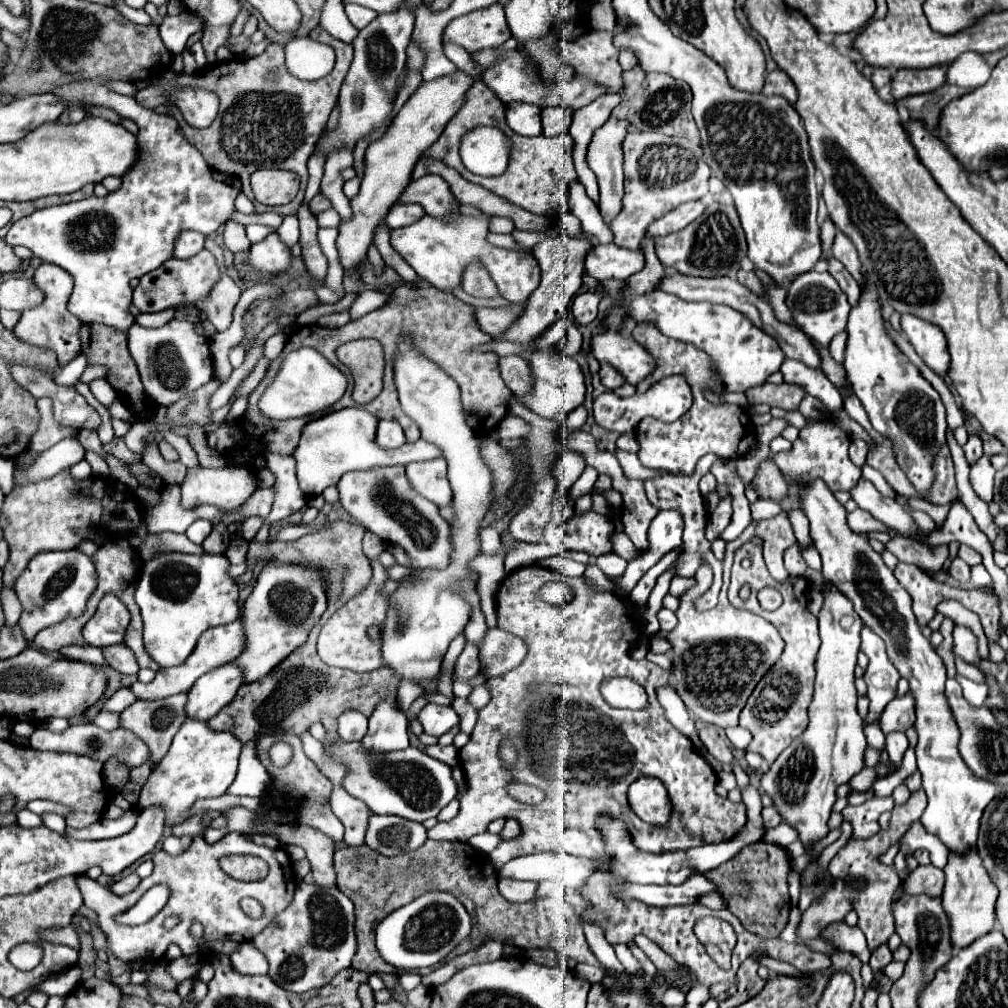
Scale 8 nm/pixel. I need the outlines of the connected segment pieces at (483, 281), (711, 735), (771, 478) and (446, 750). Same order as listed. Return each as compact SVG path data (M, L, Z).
M477 263L469 265L469 269L467 269L465 275L463 275L461 287L463 287L469 295L473 295L473 297L493 299L493 297L497 295L497 285L495 285L493 279L487 275L487 271L485 271L481 265L477 265Z
M713 725L703 727L703 729L699 731L699 737L701 737L703 745L707 747L707 751L709 751L717 761L721 761L721 763L731 763L731 759L733 759L731 747L727 745L725 737L719 733L717 727L713 727Z
M771 457L761 461L761 465L755 471L755 479L751 483L755 485L759 499L781 503L789 495L789 487L785 479L781 479L781 471L777 471L777 465L773 463Z
M431 745L431 747L425 749L425 753L429 753L431 757L435 757L435 759L447 763L449 767L453 767L453 765L459 763L459 759L457 759L457 749L455 749L453 745L449 745L449 747L443 747L443 745Z

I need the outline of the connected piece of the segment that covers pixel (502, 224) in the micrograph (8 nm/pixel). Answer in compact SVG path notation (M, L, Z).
M491 217L491 223L489 223L489 231L491 233L511 233L515 227L513 227L513 221L511 219L505 219L505 217Z

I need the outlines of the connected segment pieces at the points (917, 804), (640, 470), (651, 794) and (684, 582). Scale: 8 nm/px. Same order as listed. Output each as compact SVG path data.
M919 789L915 793L911 793L909 801L901 807L893 809L891 815L891 823L889 829L879 831L877 835L869 837L869 839L857 839L847 843L843 849L839 849L839 853L831 859L829 863L829 871L833 877L841 877L841 879L853 879L853 877L861 877L867 881L867 887L861 895L857 895L857 899L853 899L855 903L855 911L859 915L859 929L865 933L867 937L867 945L869 949L877 949L879 945L885 945L887 939L895 933L895 923L893 923L893 897L897 887L901 885L901 879L897 879L897 871L891 865L883 865L879 861L879 857L885 853L895 843L901 839L901 835L909 829L909 823L917 821L925 809L925 791Z
M615 449L615 455L617 455L621 467L625 469L625 475L629 475L629 479L647 481L647 479L651 479L651 477L667 475L667 471L649 471L647 467L643 467L635 453L627 453L627 451L621 451L621 449Z
M639 777L629 785L629 803L633 811L651 825L665 825L671 815L667 789L655 777Z
M673 577L671 579L671 587L669 587L669 593L673 597L681 597L685 591L689 591L693 585L695 585L695 577Z

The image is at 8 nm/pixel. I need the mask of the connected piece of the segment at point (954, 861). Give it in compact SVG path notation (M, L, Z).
M977 849L969 851L969 855L949 855L949 861L945 865L945 891L941 895L943 909L949 915L951 921L951 941L955 949L963 949L971 945L977 937L989 933L995 925L995 899L997 899L997 887L993 887L993 881L989 879L985 867L981 865L981 859L977 855Z

